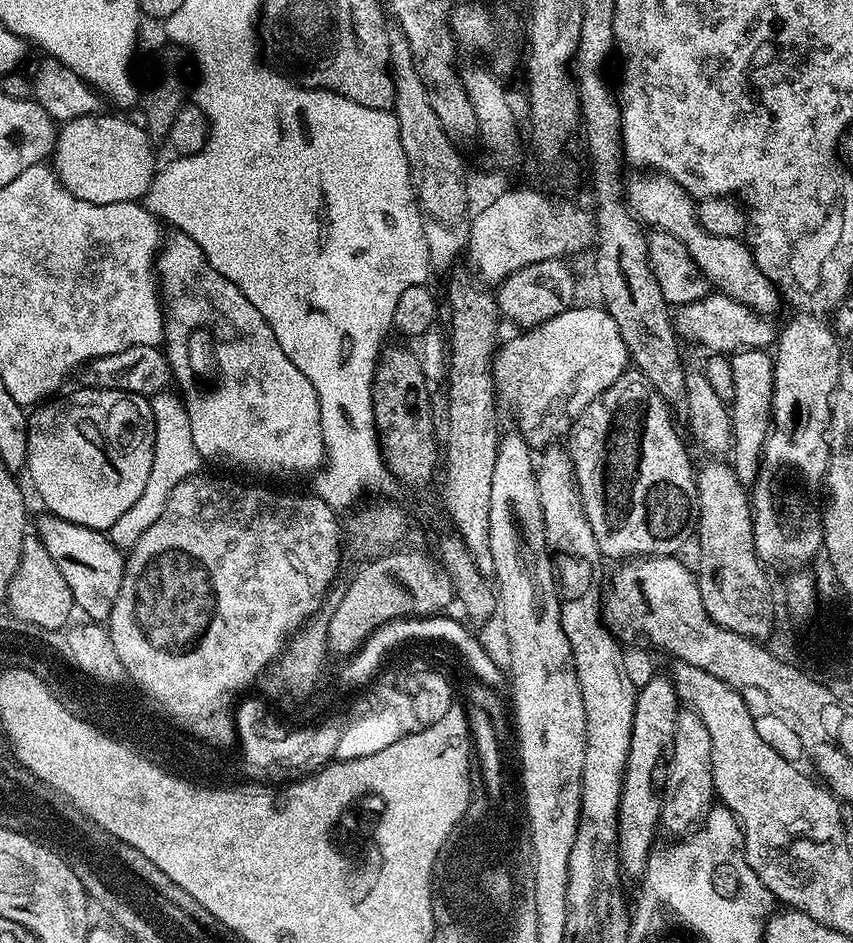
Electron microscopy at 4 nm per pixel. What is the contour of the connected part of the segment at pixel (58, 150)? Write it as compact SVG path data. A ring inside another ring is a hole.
M93 114L63 121L56 133L56 146L50 157L51 167L66 191L95 204L126 204L147 197L148 188L158 171L156 156L152 153L153 141L139 123L123 120L120 116Z

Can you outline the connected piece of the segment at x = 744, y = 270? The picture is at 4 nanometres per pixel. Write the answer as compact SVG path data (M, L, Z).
M648 170L637 173L637 176L632 176L629 180L627 177L626 203L641 225L674 234L674 238L678 238L678 242L686 246L690 258L694 258L698 270L708 279L709 285L715 291L734 298L734 302L742 302L742 306L759 312L762 316L771 317L772 312L779 310L781 289L777 281L756 265L752 249L743 239L708 233L696 216L697 201L689 196L682 186L678 186L678 182Z

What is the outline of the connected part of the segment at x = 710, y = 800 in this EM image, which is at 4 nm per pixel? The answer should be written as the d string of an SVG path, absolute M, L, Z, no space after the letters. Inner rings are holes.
M699 719L693 724L684 723L677 723L674 730L674 750L668 763L668 781L664 787L662 813L663 827L668 827L672 832L680 832L676 834L684 834L695 829L714 804L710 730L706 730L706 722Z

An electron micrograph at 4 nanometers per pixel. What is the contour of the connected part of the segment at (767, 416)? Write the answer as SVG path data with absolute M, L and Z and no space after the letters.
M745 348L735 353L731 361L734 370L734 398L730 401L732 417L730 463L740 483L748 486L759 473L763 444L772 426L774 360L763 348Z

